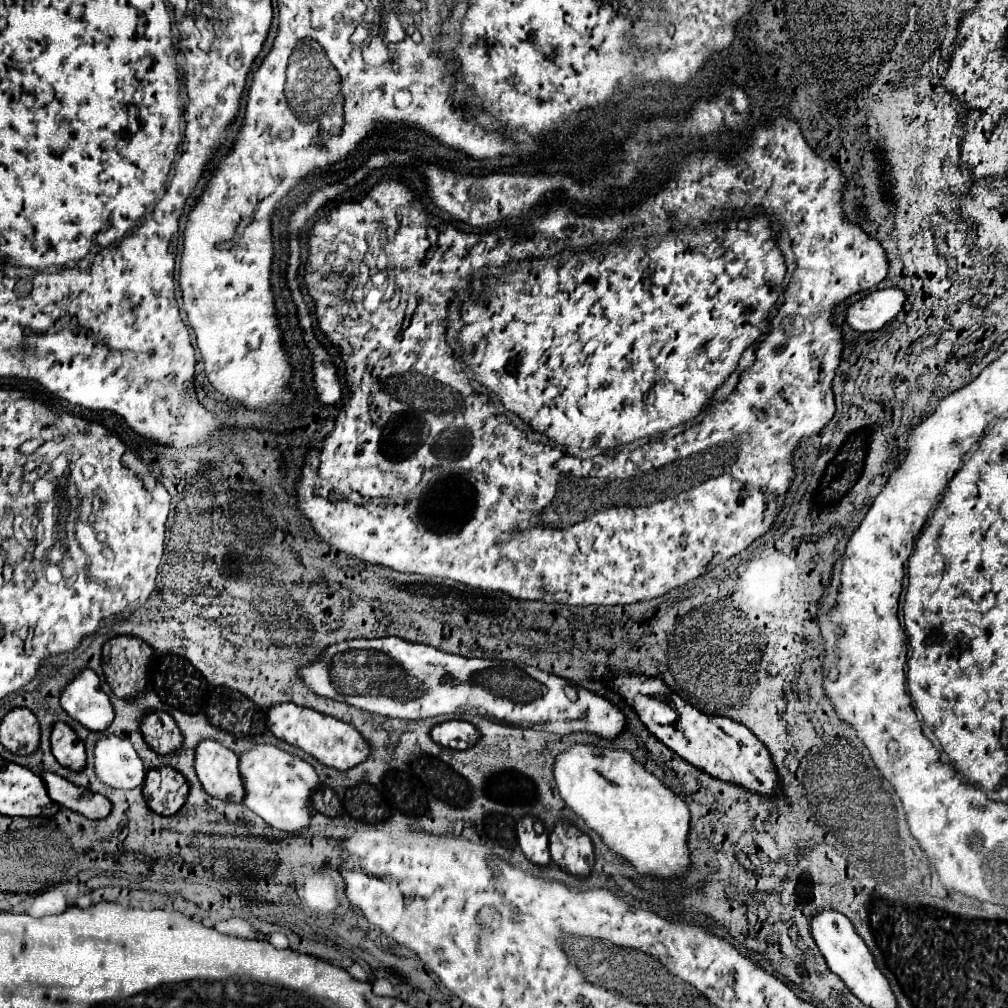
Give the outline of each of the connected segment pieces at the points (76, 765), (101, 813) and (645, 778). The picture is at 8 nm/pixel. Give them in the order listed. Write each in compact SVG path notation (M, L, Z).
M56 722L50 740L52 740L52 754L62 766L74 772L80 772L80 768L84 768L86 764L84 742L76 736L76 732L68 724Z
M44 772L42 780L46 782L48 794L56 804L60 804L72 812L78 812L90 820L104 820L112 810L112 804L106 796L94 794L86 788L78 788L58 774Z
M576 744L574 748L556 758L554 778L562 800L572 808L572 812L576 812L594 832L598 832L606 848L610 848L612 854L626 860L640 876L672 880L682 878L690 870L690 812L686 804L680 798L676 798L674 792L670 792L664 784L660 784L660 780L654 774L646 772L628 752Z

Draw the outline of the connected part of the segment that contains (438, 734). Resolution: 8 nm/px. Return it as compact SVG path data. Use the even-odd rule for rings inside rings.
M450 720L450 722L438 724L432 730L432 738L446 748L468 750L478 742L480 732L476 730L474 724L470 724L466 720Z

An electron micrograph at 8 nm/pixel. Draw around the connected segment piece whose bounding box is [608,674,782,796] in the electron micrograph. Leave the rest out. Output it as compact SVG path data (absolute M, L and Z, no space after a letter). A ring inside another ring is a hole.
M618 674L608 682L640 716L646 728L658 736L668 748L680 754L686 762L702 772L720 778L730 784L740 784L760 796L776 796L780 792L780 778L772 764L768 748L744 726L724 716L702 716L698 708L692 708L676 692L672 692L660 678Z

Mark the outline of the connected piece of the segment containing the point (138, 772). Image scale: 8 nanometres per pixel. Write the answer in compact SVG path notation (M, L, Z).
M104 736L94 748L96 776L112 786L122 790L132 790L144 784L146 768L128 740L118 736Z

